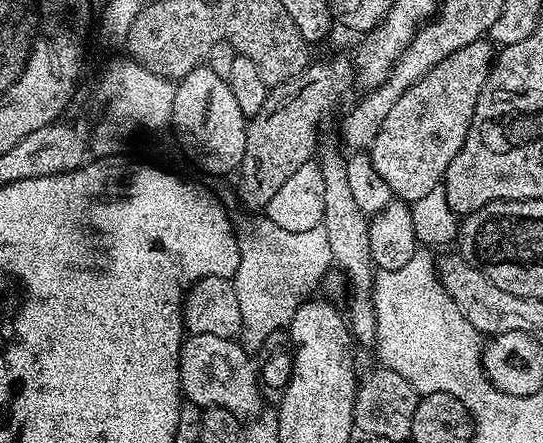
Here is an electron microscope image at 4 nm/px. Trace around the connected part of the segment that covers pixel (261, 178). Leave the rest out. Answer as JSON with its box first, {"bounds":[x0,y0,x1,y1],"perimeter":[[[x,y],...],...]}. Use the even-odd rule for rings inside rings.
{"bounds":[235,55,355,213],"perimeter":[[[337,55],[334,59],[323,60],[322,63],[310,62],[296,79],[281,83],[266,94],[263,109],[251,116],[245,128],[247,149],[243,149],[243,161],[236,176],[237,185],[235,184],[236,198],[240,206],[250,207],[248,210],[253,213],[265,209],[271,197],[282,188],[284,181],[290,179],[294,172],[314,158],[319,147],[317,126],[324,121],[325,114],[340,101],[341,95],[348,93],[349,86],[352,88],[354,83],[355,67],[350,56],[348,59],[345,55]]]}

